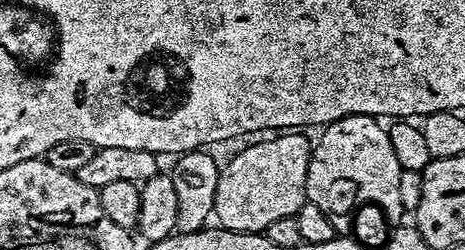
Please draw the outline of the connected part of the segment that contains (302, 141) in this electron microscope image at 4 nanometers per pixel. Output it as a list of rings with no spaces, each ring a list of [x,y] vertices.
[[[281,132],[276,136],[265,136],[262,142],[245,146],[229,163],[220,167],[218,188],[215,189],[213,214],[222,230],[235,230],[238,234],[261,234],[275,220],[283,220],[297,215],[299,208],[307,199],[307,168],[311,153],[311,138],[305,132]]]

